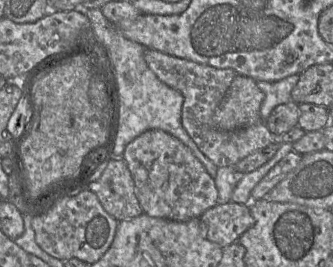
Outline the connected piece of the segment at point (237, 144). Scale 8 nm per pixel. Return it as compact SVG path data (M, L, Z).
M145 49L144 60L160 81L184 96L182 124L199 149L218 168L233 167L243 158L278 140L280 135L273 134L263 120L233 131L221 130L216 126L214 113L237 75L235 70L218 69L154 49Z

